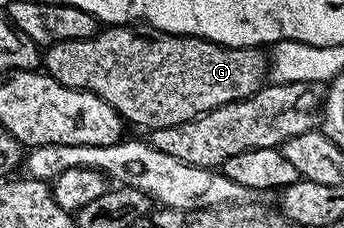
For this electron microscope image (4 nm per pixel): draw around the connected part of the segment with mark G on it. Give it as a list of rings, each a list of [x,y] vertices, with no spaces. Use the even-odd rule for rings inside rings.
[[[109,26],[104,30],[98,30],[91,38],[50,44],[43,52],[44,71],[48,72],[51,78],[55,78],[55,82],[59,82],[63,86],[74,88],[80,92],[90,92],[99,98],[103,98],[103,102],[110,104],[120,114],[122,120],[128,122],[130,125],[138,124],[139,127],[145,128],[144,130],[179,126],[183,122],[194,120],[195,117],[207,114],[219,106],[227,106],[231,102],[247,98],[266,83],[267,77],[271,72],[270,57],[259,48],[228,48],[227,46],[216,44],[210,40],[204,40],[198,36],[174,36],[172,34],[149,34],[153,36],[144,36],[143,33],[136,32],[135,29],[136,27],[133,26]]]

